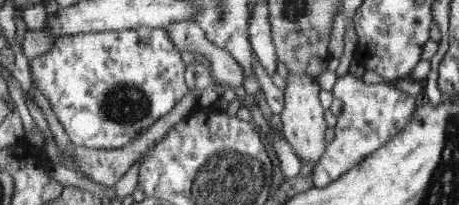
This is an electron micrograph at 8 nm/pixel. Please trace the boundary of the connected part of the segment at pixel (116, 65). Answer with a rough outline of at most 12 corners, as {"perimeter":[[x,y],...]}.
{"perimeter":[[165,28],[57,38],[32,81],[115,150],[188,93]]}

